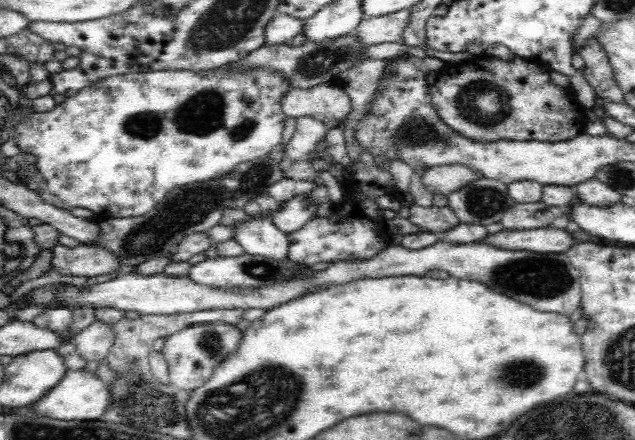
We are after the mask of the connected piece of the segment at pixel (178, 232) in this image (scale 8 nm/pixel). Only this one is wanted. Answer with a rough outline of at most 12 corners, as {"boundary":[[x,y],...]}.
{"boundary":[[265,155],[177,187],[143,216],[97,220],[119,265],[171,252],[283,179]]}

